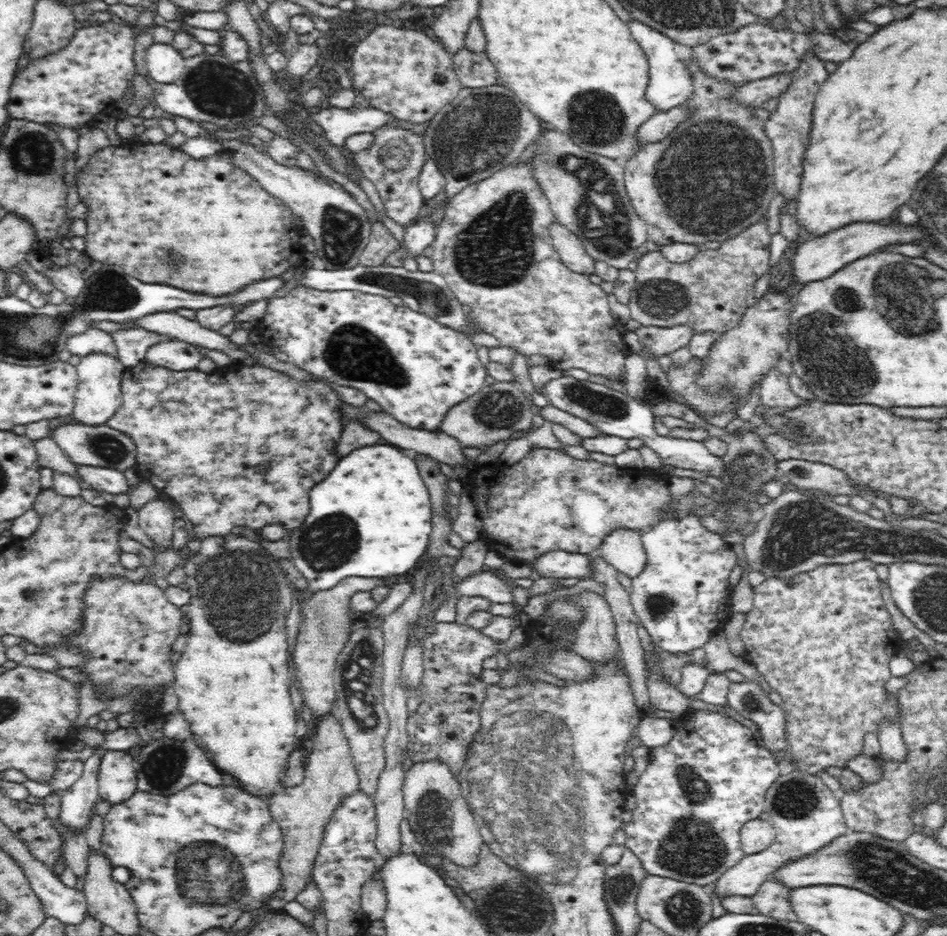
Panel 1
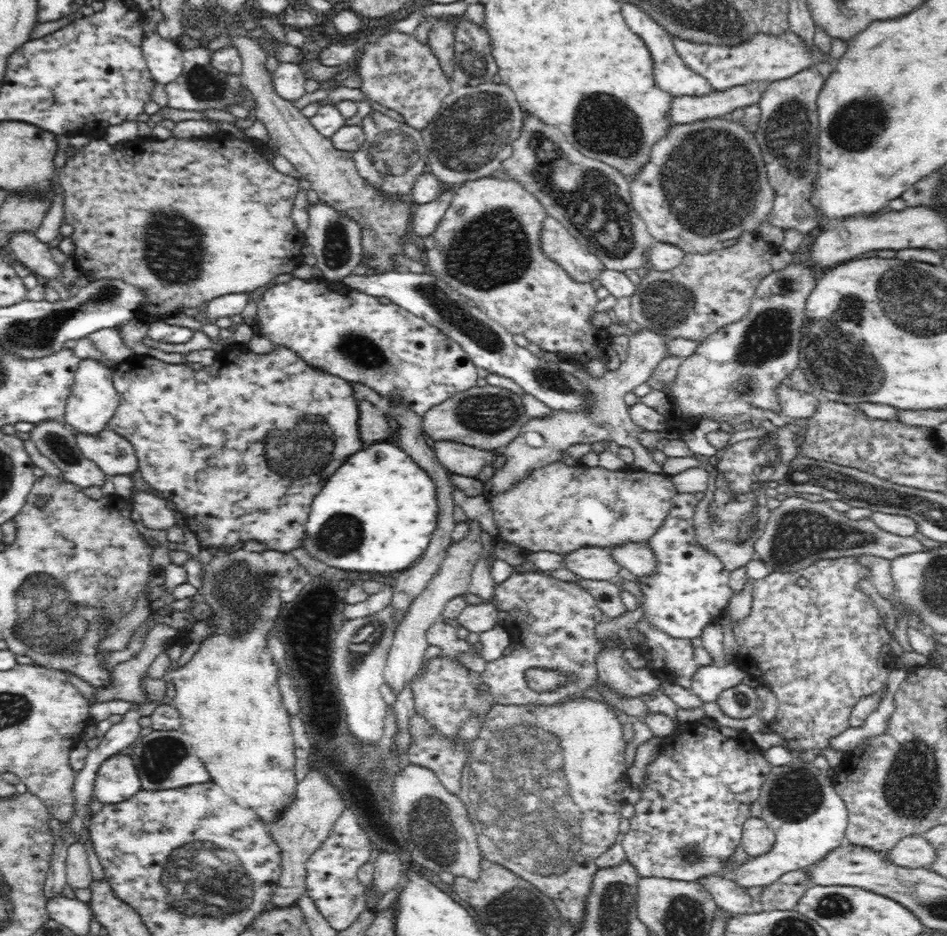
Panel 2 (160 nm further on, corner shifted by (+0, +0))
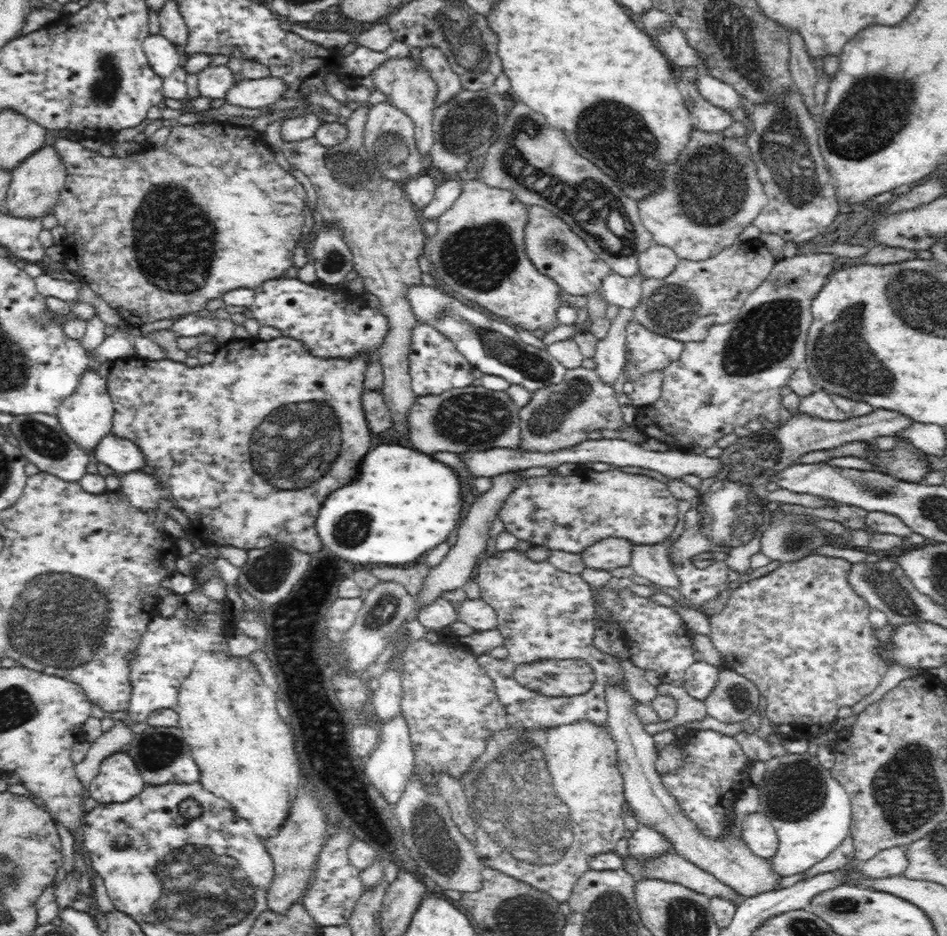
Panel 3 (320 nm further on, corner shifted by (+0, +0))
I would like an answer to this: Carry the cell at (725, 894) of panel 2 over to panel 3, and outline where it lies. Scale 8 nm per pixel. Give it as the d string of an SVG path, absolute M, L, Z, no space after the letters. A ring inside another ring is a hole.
M664 853L647 861L638 861L627 855L623 859L623 869L637 880L658 879L676 882L686 888L708 897L722 897L738 905L743 898L730 886L720 882L713 874L702 870L678 853Z

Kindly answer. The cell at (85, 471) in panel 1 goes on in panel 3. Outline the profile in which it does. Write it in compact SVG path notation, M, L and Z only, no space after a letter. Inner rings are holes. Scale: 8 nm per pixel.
M42 413L13 415L12 422L6 426L6 429L18 440L18 448L23 456L35 464L40 471L72 482L79 481L86 473L90 454L65 434L57 416Z

